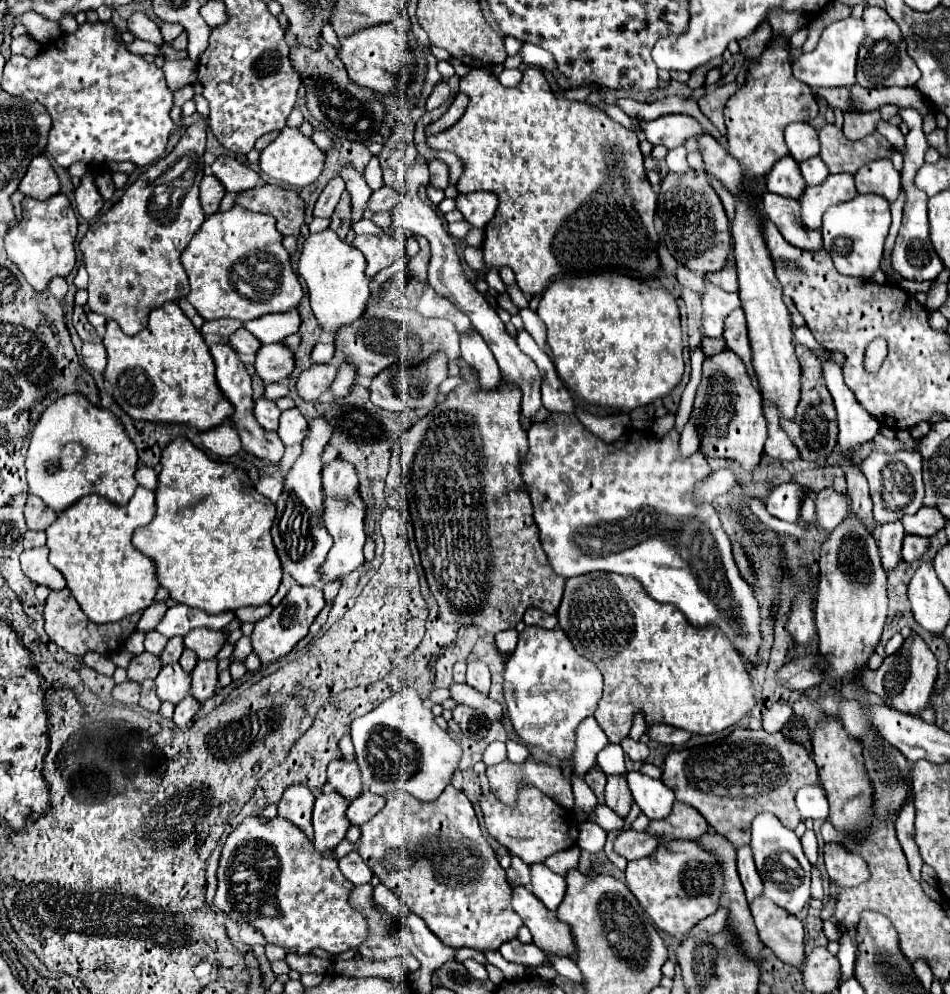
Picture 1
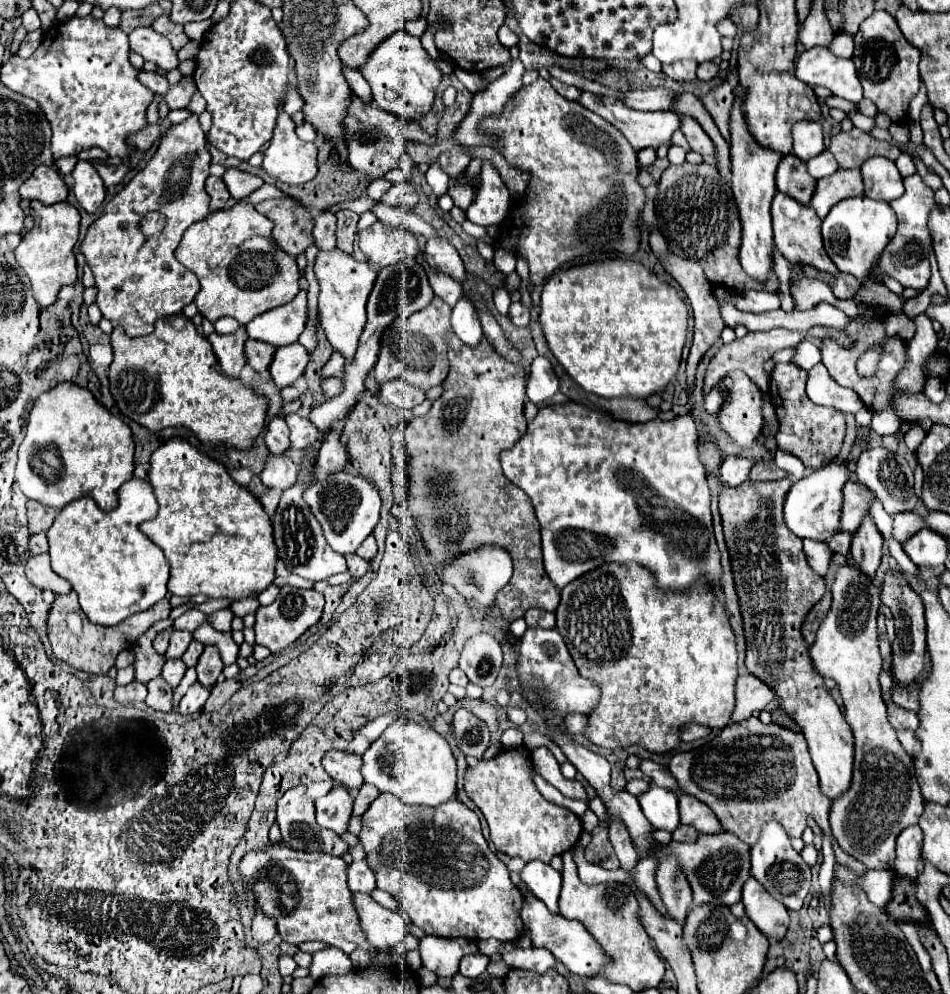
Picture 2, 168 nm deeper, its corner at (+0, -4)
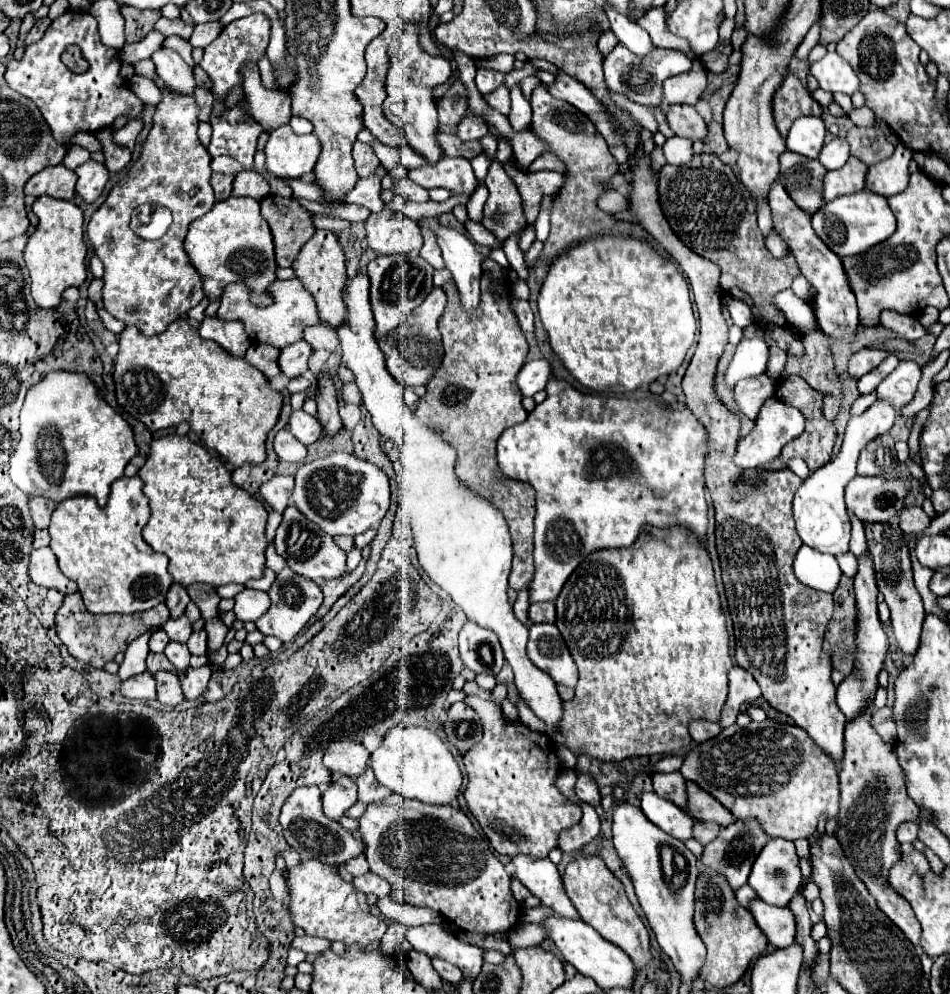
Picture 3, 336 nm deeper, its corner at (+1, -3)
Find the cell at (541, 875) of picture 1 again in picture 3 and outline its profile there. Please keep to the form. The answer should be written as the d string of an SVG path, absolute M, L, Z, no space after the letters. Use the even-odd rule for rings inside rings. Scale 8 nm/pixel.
M516 855L512 857L512 863L516 867L514 877L520 879L522 885L526 885L542 901L542 905L554 909L562 917L580 919L578 911L564 891L564 883L556 865L548 857L534 859L528 855Z

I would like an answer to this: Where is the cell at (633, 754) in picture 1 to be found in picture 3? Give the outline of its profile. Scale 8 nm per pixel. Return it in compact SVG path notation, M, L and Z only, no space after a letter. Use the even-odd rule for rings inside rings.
M674 771L674 773L654 773L652 775L652 783L654 783L654 791L660 797L676 803L682 809L686 807L686 803L688 803L686 781L680 775L680 771Z

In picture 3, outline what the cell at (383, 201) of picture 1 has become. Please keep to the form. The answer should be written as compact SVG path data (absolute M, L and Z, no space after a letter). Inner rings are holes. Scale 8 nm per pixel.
M400 179L400 181L396 181L394 183L394 189L396 189L396 193L402 193L402 195L406 195L410 201L416 201L416 203L424 203L424 201L428 201L428 191L424 189L424 187L420 187L420 185L416 185L412 179Z

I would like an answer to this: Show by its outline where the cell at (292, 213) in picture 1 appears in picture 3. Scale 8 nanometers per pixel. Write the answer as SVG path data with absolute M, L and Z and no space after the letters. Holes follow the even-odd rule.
M270 195L260 201L262 215L270 225L278 267L290 267L302 245L314 235L312 215L296 199Z

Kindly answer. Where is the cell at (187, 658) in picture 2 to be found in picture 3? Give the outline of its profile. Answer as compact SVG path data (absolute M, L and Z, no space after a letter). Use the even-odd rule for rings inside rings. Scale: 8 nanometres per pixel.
M202 629L202 631L192 633L186 645L188 645L192 655L206 655L208 653L208 635L206 635L206 631Z

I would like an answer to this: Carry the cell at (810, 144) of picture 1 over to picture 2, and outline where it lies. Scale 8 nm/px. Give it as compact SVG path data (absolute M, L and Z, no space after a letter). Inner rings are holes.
M797 122L793 126L793 154L807 162L815 156L819 156L825 150L823 144L823 132L821 132L821 124L819 122Z

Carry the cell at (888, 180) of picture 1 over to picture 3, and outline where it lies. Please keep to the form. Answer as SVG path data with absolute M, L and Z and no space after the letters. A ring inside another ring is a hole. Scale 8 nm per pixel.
M898 143L892 157L888 157L868 169L866 189L874 191L882 197L892 197L896 193L902 193L908 187L910 161L912 161L912 151L906 145Z

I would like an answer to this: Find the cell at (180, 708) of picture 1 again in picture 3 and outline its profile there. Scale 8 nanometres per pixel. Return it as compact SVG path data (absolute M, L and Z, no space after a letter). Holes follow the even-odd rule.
M204 665L204 667L188 667L184 671L178 671L178 677L182 681L182 689L184 689L184 695L186 699L196 699L204 693L208 681L210 681L210 665Z

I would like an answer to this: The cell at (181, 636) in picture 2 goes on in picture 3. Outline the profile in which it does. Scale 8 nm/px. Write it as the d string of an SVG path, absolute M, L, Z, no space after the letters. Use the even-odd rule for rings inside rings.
M182 615L178 619L168 619L168 623L162 629L168 633L168 637L172 641L180 641L180 643L186 643L188 637L190 637L190 633L192 633L190 621L188 621L186 615Z

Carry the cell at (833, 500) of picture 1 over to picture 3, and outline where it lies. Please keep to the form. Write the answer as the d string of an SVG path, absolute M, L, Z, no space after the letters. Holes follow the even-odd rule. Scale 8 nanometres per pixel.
M856 475L846 487L846 507L852 509L860 521L888 521L900 513L910 491L910 479Z

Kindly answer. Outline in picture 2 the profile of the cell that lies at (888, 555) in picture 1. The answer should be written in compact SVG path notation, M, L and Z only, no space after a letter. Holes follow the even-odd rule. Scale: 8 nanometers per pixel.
M897 514L897 518L893 518L893 532L891 536L903 544L907 538L911 538L915 532L919 532L923 528L923 522L921 522L921 514Z

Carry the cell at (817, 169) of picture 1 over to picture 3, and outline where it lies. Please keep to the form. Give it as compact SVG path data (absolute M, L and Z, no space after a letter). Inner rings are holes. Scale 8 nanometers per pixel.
M834 137L828 145L824 145L824 149L820 151L820 163L832 171L832 169L840 169L850 157L850 145L846 139L842 137Z

